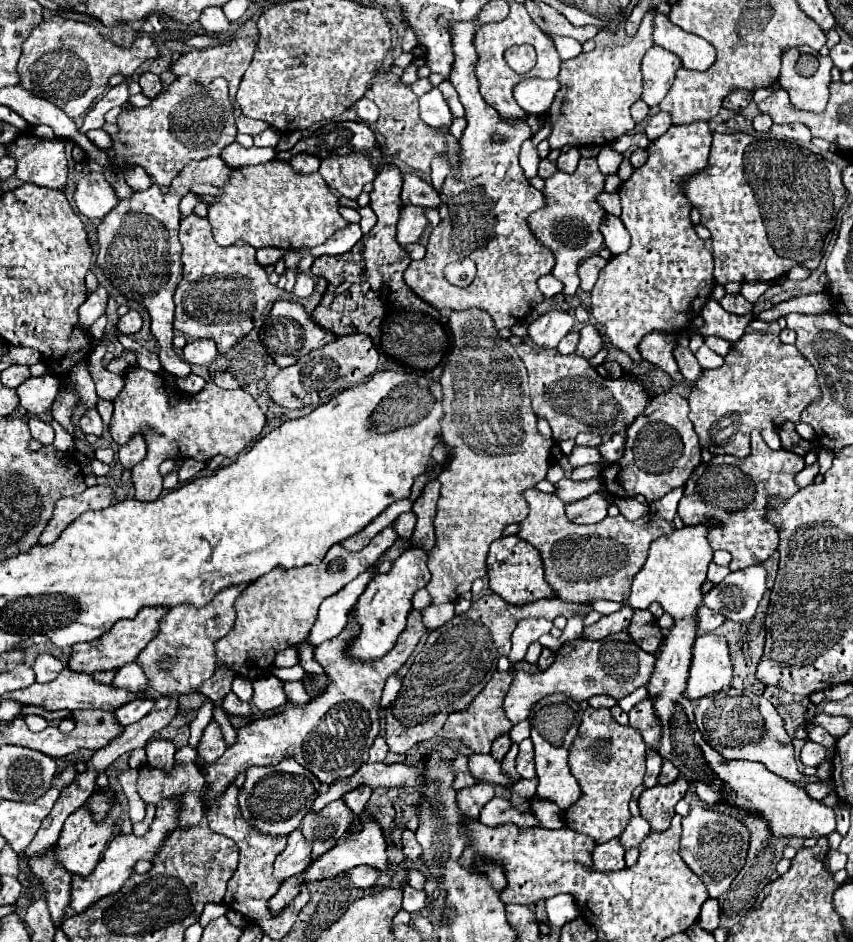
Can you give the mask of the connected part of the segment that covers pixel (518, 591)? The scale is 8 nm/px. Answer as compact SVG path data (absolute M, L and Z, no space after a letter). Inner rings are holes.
M518 535L500 537L498 541L492 543L488 551L488 585L496 595L500 595L506 603L512 603L512 605L532 603L542 597L554 597L550 585L546 585L544 581L540 553Z

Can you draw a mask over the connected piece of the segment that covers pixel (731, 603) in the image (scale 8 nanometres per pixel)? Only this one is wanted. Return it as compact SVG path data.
M752 565L732 571L704 595L704 605L732 621L750 621L766 591L766 569Z

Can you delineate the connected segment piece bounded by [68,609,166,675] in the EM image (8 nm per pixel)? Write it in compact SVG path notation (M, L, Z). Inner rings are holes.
M142 609L138 617L118 621L110 631L106 631L102 637L90 641L90 643L76 643L68 655L68 667L78 673L94 673L94 671L116 671L126 663L132 663L138 653L144 649L146 643L156 635L158 621L166 613L166 609Z

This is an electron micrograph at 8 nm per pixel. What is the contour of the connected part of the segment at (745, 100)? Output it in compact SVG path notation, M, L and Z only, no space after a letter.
M734 89L732 93L728 93L724 99L722 99L722 107L724 109L730 109L734 113L740 113L746 109L746 105L752 101L752 93L746 91L746 89Z

